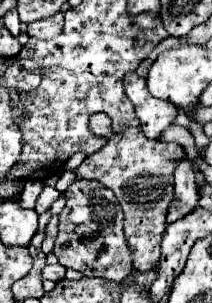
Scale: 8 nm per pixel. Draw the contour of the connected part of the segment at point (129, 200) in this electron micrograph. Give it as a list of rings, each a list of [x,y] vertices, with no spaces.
[[[126,128],[114,134],[104,148],[86,156],[76,168],[78,178],[100,180],[110,188],[124,210],[124,236],[132,252],[132,266],[138,272],[148,272],[160,260],[160,240],[166,230],[166,210],[172,200],[172,172],[176,160],[184,156],[184,148],[172,142],[148,140],[140,128]]]

